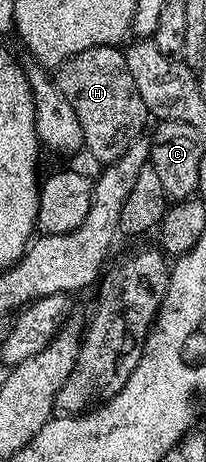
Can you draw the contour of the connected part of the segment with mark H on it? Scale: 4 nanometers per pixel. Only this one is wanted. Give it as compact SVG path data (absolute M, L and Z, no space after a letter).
M106 44L81 50L81 54L59 65L53 79L61 94L69 100L70 106L73 106L73 111L81 122L86 151L91 151L92 158L100 160L100 165L106 166L121 158L121 154L129 150L131 143L144 135L143 127L146 126L147 120L149 121L149 113L141 98L141 90L137 90L137 82L133 82L133 74L129 74L127 57L122 47Z

